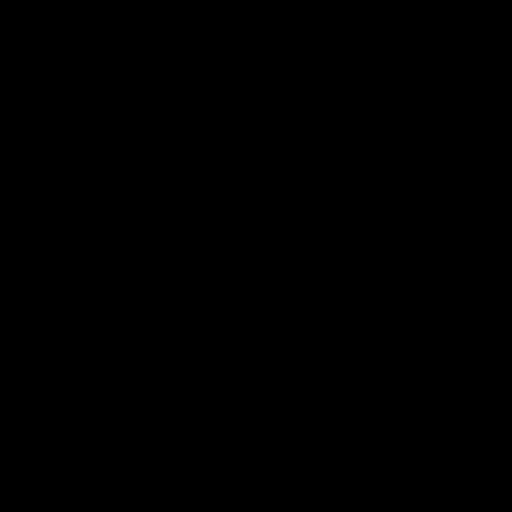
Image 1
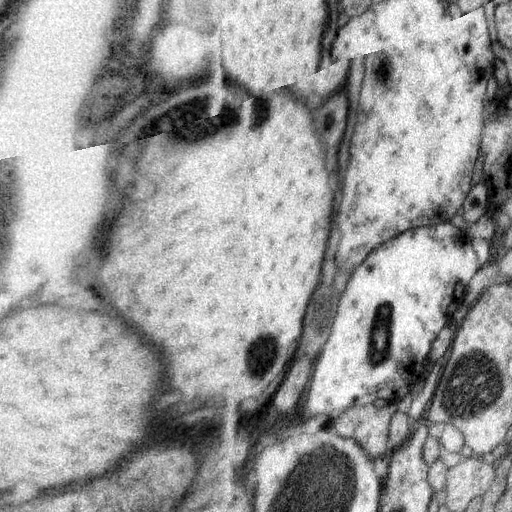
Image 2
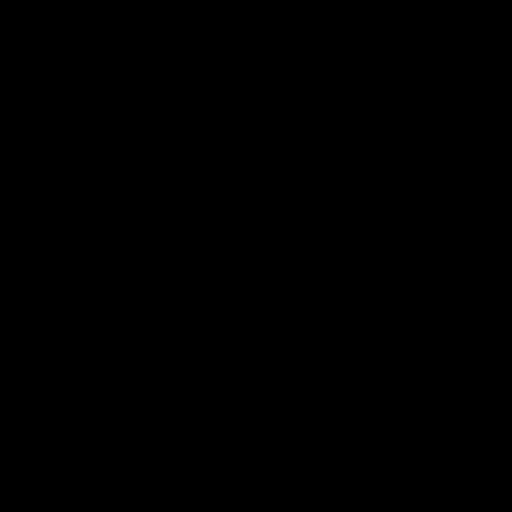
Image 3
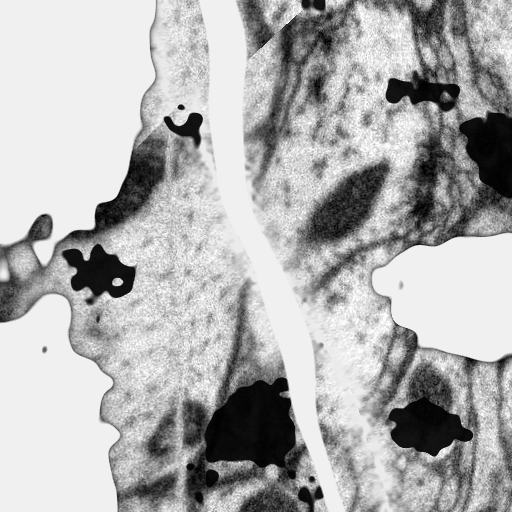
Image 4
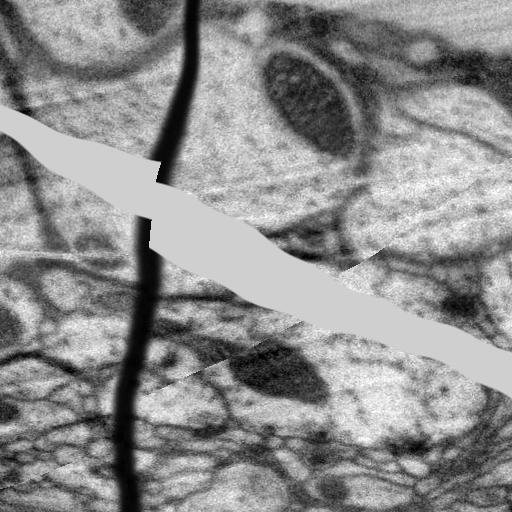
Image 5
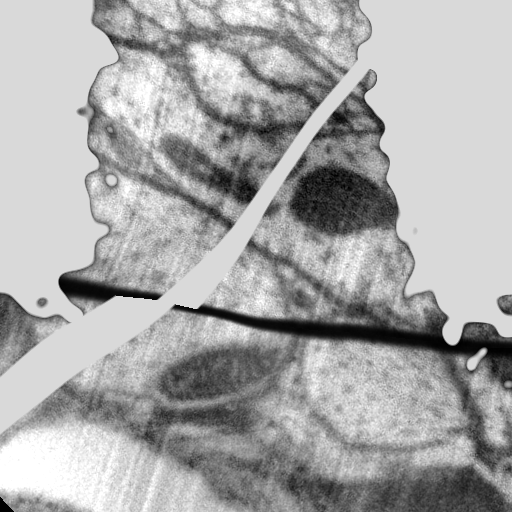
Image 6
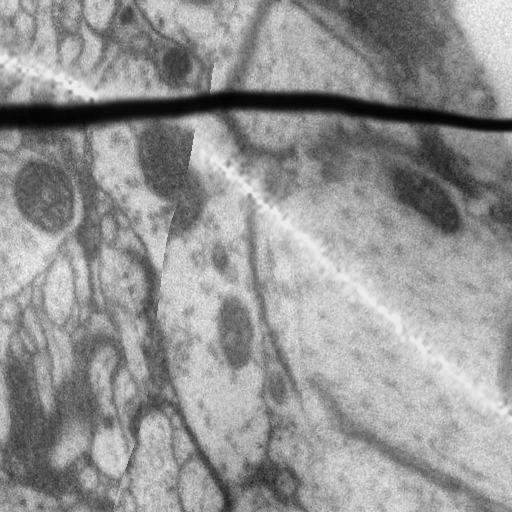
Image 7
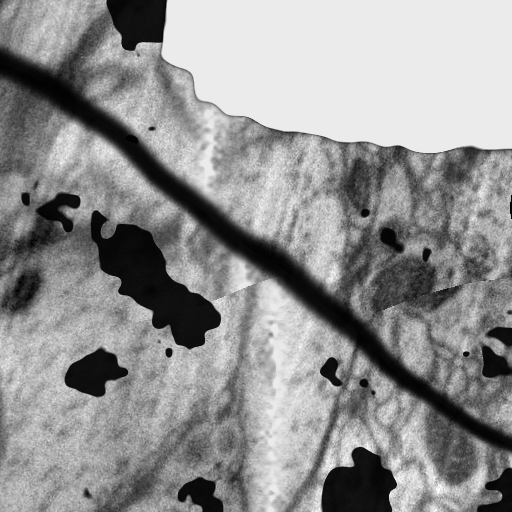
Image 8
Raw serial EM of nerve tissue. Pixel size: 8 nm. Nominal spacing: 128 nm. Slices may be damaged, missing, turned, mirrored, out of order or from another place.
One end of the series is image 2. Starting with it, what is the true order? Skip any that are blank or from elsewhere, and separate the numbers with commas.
2, 4, 5, 6, 7, 8

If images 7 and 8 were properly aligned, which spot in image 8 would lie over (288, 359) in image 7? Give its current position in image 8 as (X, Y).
(225, 402)

